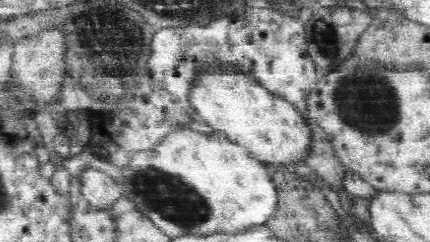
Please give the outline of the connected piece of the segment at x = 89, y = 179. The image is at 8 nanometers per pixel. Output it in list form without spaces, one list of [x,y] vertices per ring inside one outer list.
[[[88,168],[82,173],[81,184],[81,195],[89,199],[94,207],[109,207],[124,195],[122,185],[94,168]]]

